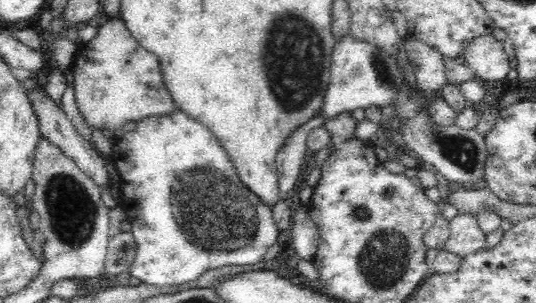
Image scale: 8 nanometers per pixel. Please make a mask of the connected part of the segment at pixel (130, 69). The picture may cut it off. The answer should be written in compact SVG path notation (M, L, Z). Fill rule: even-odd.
M108 19L103 26L99 27L92 40L85 42L80 47L71 68L77 108L85 119L85 123L95 130L114 131L130 121L139 122L152 115L163 116L176 110L175 101L171 98L167 85L163 82L163 71L159 66L158 57L139 45L123 20Z

